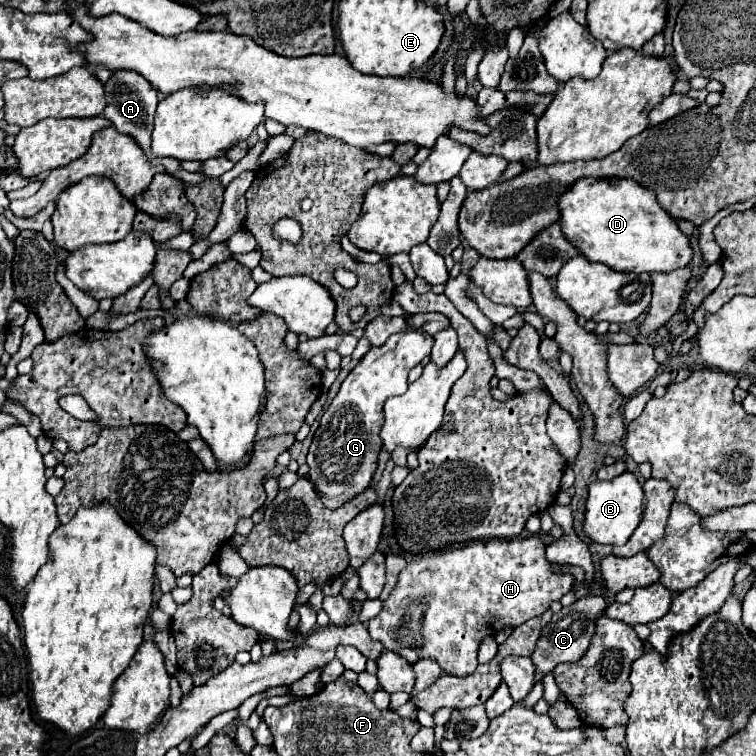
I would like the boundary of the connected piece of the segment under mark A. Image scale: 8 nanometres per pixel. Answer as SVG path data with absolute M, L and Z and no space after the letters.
M112 73L110 83L106 83L104 87L106 87L106 101L110 101L106 105L106 109L104 109L104 115L114 123L116 131L134 137L134 141L148 155L148 159L150 159L150 163L154 167L164 167L168 173L180 171L180 161L178 159L172 159L172 157L156 157L150 151L152 131L148 131L148 127L154 127L154 113L156 113L156 105L158 105L156 89L142 75L138 75L138 73Z

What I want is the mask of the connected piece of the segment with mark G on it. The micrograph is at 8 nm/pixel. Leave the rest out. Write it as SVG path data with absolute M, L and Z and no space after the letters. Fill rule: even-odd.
M406 327L390 335L384 345L372 347L340 385L340 391L320 419L308 451L310 481L326 507L338 507L370 485L382 449L380 429L384 421L384 401L392 395L406 393L408 371L430 355L432 345L432 335L418 327Z

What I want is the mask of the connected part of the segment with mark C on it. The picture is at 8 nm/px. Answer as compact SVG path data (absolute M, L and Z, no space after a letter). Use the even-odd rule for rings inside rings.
M586 595L580 597L576 603L562 607L558 613L552 615L552 621L548 625L544 625L542 635L536 643L536 649L532 653L532 663L536 667L536 673L548 675L558 663L574 663L582 657L582 653L588 649L590 645L590 637L594 635L594 621L600 613L604 613L606 609L606 601L600 595Z

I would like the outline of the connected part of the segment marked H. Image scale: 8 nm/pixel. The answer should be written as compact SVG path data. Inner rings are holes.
M536 535L530 539L490 539L469 543L463 548L443 549L408 563L398 578L398 585L384 601L384 609L368 621L370 637L380 641L388 651L406 657L410 665L420 659L434 659L442 671L456 677L466 677L476 671L476 653L484 637L498 633L502 627L516 627L544 613L552 601L558 601L572 589L574 577L554 573L544 555L544 541ZM430 573L430 587L418 587L424 583L424 575Z

